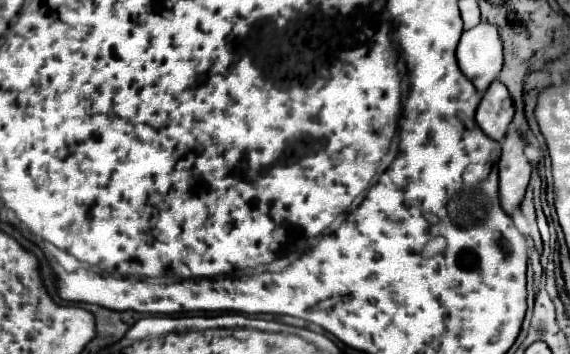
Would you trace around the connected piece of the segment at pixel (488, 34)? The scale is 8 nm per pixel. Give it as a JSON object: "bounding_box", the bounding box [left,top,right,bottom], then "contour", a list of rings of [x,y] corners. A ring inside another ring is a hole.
{"bounding_box":[457,24,503,94],"contour":[[[477,24],[465,30],[457,46],[457,64],[475,84],[477,92],[483,94],[503,66],[503,46],[497,28],[491,24]]]}

